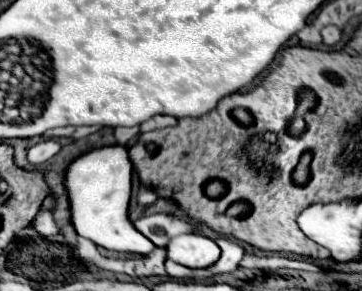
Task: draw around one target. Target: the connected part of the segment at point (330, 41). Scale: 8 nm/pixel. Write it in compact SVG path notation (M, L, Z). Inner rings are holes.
M325 26L321 30L321 38L323 38L325 46L335 46L339 42L339 38L341 38L341 30L335 28L335 26Z

